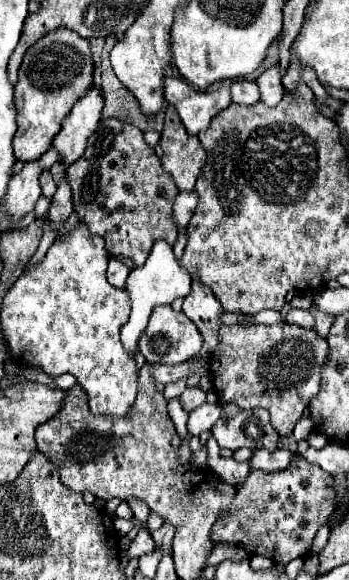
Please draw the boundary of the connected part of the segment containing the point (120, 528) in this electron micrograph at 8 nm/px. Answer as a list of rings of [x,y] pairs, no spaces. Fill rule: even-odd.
[[[115,518],[113,520],[114,528],[120,534],[127,534],[134,526],[139,528],[147,528],[147,523],[140,523],[140,521],[136,521],[136,519],[125,520],[122,518]]]

